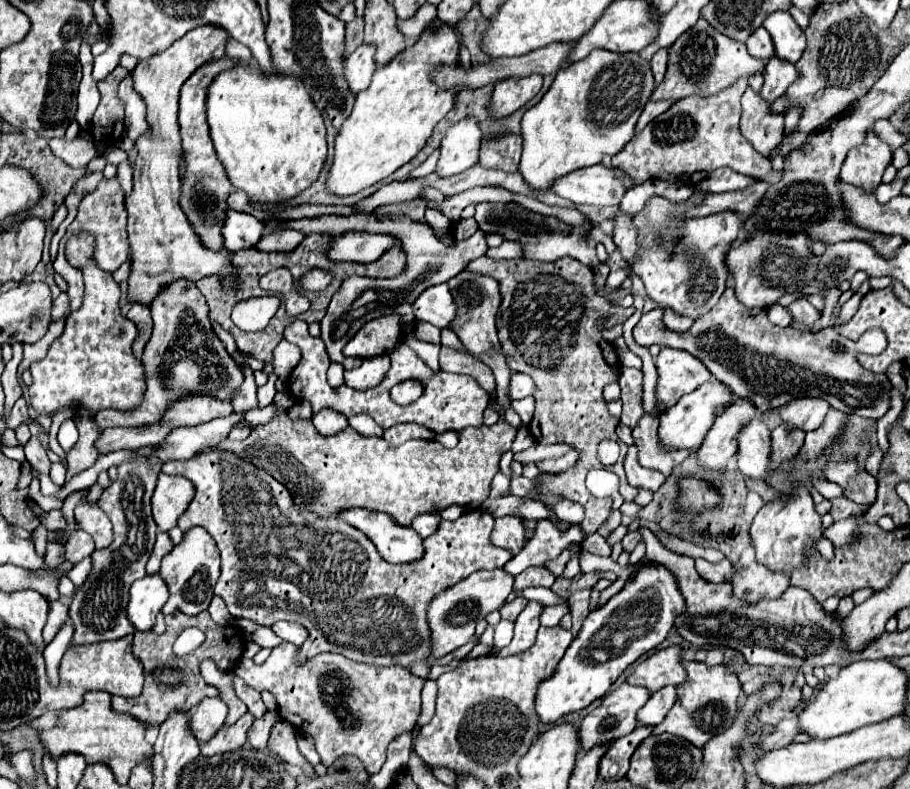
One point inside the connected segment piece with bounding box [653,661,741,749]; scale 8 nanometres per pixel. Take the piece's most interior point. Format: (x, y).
(707, 704)

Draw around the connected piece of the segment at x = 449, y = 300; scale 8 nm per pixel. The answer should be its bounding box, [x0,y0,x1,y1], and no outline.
[413,283,457,329]

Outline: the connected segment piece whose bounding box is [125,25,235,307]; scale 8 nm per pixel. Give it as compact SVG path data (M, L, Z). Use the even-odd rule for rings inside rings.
M203 25L193 31L189 31L185 37L175 41L167 51L149 57L141 61L133 69L133 89L141 93L145 105L147 105L147 121L149 121L149 133L145 137L139 137L135 141L137 147L137 159L135 159L135 171L133 171L133 191L125 199L125 209L129 213L127 221L127 235L129 235L129 257L131 257L131 275L129 275L129 301L131 303L141 303L151 307L155 297L171 285L173 281L187 279L187 281L199 281L211 273L219 273L225 279L233 275L233 265L229 263L229 251L223 249L221 253L213 253L205 249L195 235L191 223L187 221L185 213L179 207L179 161L181 161L181 137L179 137L179 123L177 123L177 111L179 111L179 89L181 85L193 75L201 65L209 61L217 61L225 55L225 43L229 35L223 29L217 29L213 25Z

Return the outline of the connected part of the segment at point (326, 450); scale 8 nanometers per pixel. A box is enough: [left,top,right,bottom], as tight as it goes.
[217,391,517,527]

